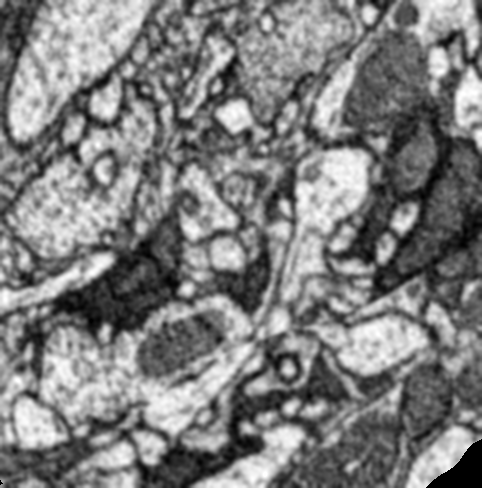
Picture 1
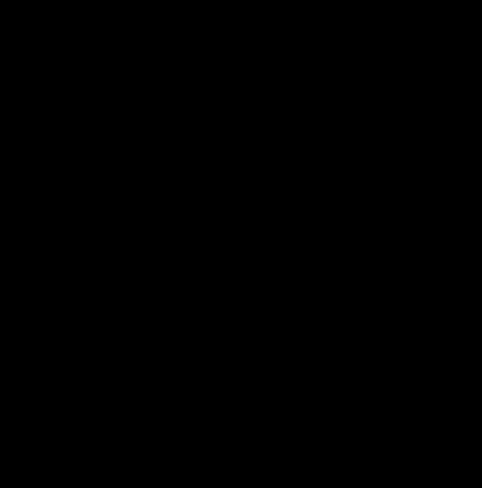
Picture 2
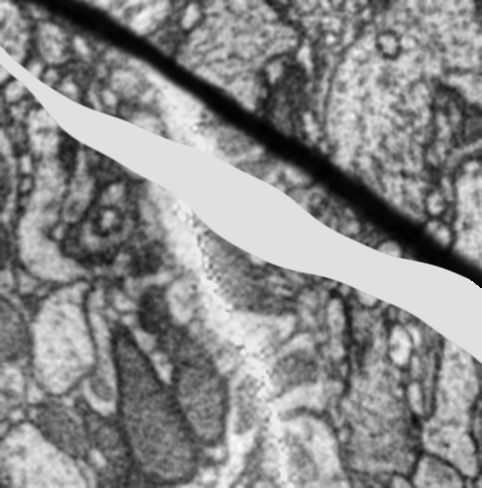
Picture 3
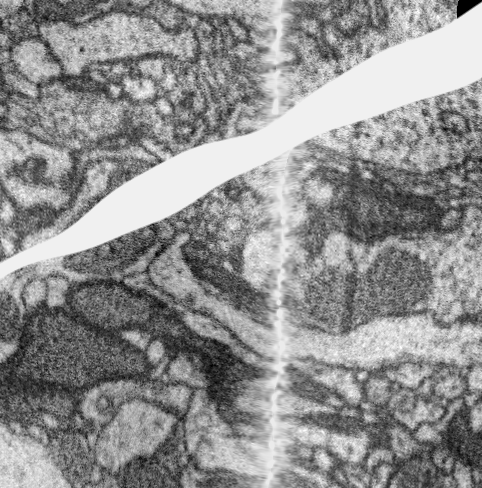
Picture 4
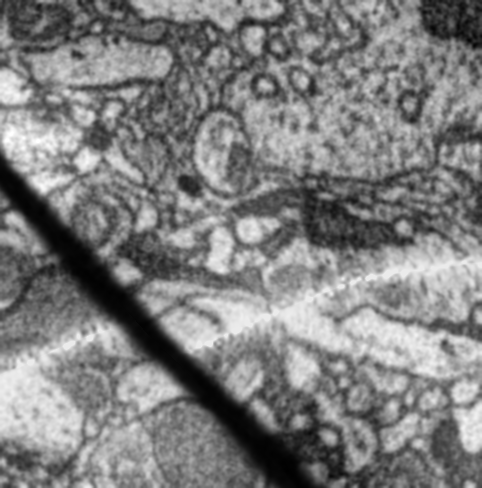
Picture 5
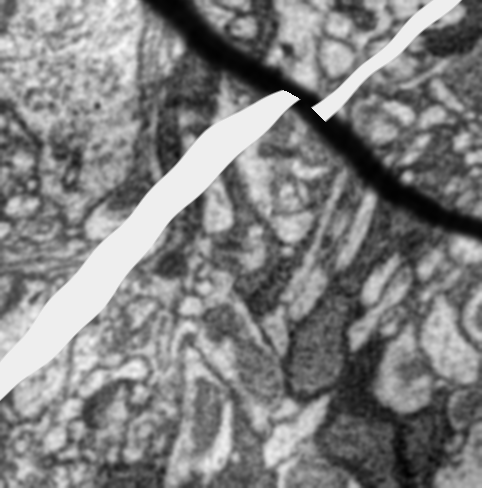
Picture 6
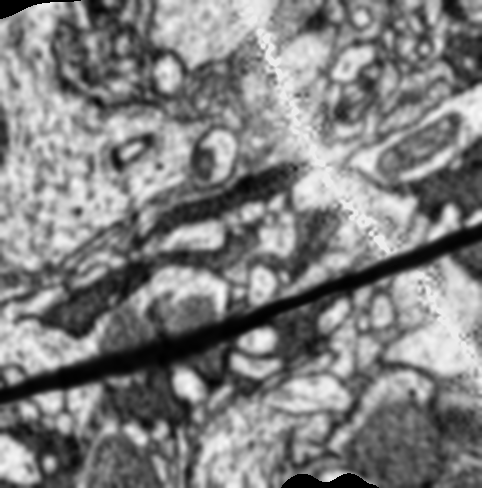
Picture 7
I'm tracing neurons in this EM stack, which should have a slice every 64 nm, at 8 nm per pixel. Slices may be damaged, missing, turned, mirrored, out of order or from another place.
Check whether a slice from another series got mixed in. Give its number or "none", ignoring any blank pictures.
none

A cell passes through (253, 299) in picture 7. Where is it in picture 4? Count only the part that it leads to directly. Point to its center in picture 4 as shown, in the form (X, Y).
(255, 257)

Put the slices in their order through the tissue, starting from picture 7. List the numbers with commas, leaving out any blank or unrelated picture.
7, 6, 5, 4, 3, 1

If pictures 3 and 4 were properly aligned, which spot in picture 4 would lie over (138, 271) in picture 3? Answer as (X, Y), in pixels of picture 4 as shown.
(215, 358)

